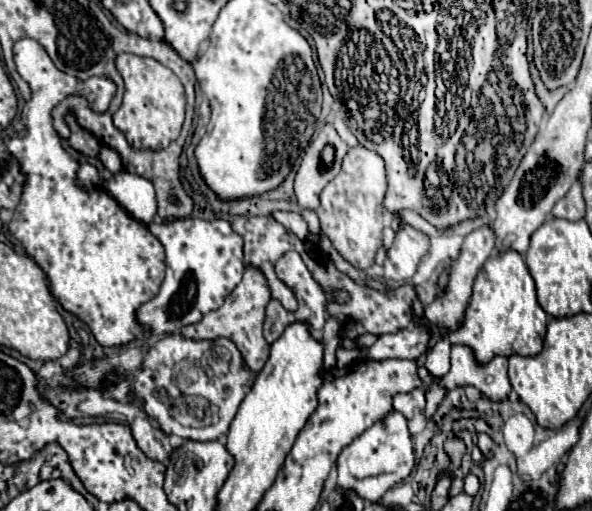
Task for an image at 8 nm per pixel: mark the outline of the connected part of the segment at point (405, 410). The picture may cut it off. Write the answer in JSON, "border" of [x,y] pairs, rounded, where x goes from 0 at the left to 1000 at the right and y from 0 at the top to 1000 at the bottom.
{"border":[[[709,757],[699,769],[672,769],[672,773],[666,773],[666,800],[676,804],[686,820],[696,820],[703,800],[716,804],[716,793],[720,793],[716,769],[720,769],[720,761]]]}

